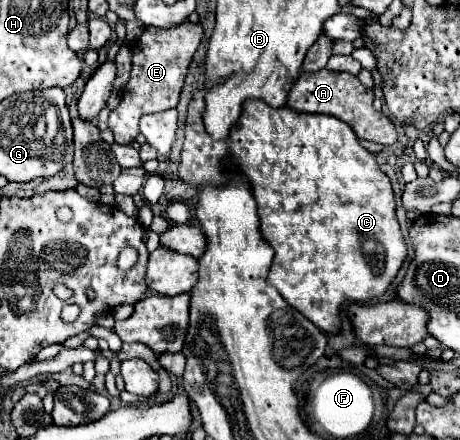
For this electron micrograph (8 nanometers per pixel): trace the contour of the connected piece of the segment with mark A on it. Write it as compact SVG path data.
M321 70L321 72L301 72L297 82L293 84L293 90L289 92L287 106L297 112L311 112L311 114L329 114L343 122L347 122L357 138L371 140L377 144L393 144L397 140L397 130L393 122L379 110L373 108L373 90L365 88L361 80L349 72L333 72L333 70Z

